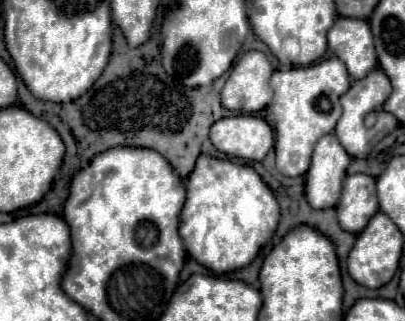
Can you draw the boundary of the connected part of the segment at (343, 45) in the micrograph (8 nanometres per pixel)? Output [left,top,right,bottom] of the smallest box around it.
[328,17,378,79]

